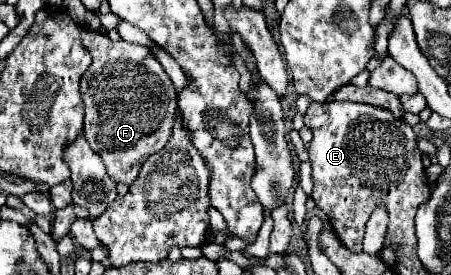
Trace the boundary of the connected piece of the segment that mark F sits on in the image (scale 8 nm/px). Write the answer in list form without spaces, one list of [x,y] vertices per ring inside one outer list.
[[[83,31],[83,45],[89,49],[93,63],[85,71],[81,79],[81,97],[85,103],[85,127],[83,135],[89,141],[91,149],[101,155],[107,167],[107,175],[115,179],[117,183],[131,185],[143,163],[163,149],[163,145],[169,141],[173,125],[175,125],[175,113],[177,113],[177,89],[173,87],[171,79],[159,65],[159,61],[153,59],[147,47],[127,43],[127,41],[111,41],[107,35],[95,33],[95,31]]]

